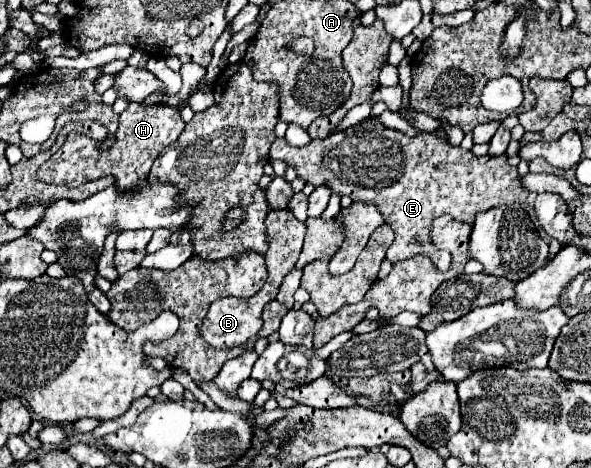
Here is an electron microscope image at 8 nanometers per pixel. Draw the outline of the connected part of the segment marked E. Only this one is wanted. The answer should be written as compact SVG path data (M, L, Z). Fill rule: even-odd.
M365 119L353 127L337 131L335 135L323 141L311 141L303 147L291 147L287 141L275 139L271 145L271 159L281 159L287 165L293 165L307 183L329 185L339 195L349 195L353 201L367 201L379 207L385 217L385 223L395 231L395 241L387 251L387 259L397 263L415 255L433 257L435 247L429 241L431 221L439 215L451 215L457 221L473 223L479 211L487 211L505 203L525 203L527 191L519 183L517 167L507 165L507 157L475 157L471 151L441 143L431 133L419 133L417 137L407 137L401 131L387 129L379 119Z

